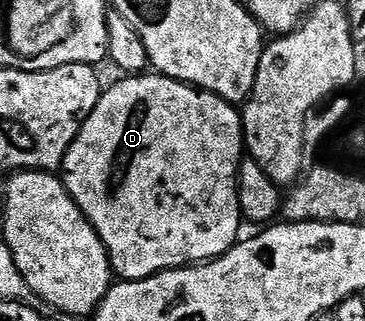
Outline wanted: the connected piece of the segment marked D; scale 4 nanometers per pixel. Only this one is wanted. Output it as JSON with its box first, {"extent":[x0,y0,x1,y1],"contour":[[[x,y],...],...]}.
{"extent":[60,75,244,281],"contour":[[[126,75],[122,80],[115,81],[111,89],[105,90],[102,97],[96,103],[96,107],[88,115],[86,122],[82,124],[82,129],[76,135],[76,139],[71,143],[66,157],[62,160],[62,167],[60,176],[66,183],[66,190],[72,195],[74,202],[80,207],[80,211],[85,217],[90,220],[90,226],[98,233],[99,239],[104,243],[107,253],[110,255],[111,270],[123,281],[142,281],[146,277],[154,277],[158,273],[162,273],[165,269],[185,269],[191,265],[213,261],[215,257],[223,257],[232,246],[237,245],[240,240],[242,225],[244,226],[244,218],[242,215],[242,208],[238,202],[238,169],[244,160],[244,138],[242,136],[242,114],[231,102],[226,101],[223,97],[216,96],[215,93],[207,93],[195,86],[186,85],[182,81],[174,81],[170,77],[163,77],[161,75]]]}

